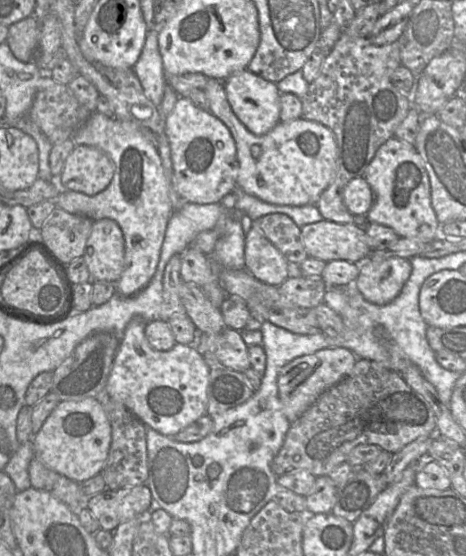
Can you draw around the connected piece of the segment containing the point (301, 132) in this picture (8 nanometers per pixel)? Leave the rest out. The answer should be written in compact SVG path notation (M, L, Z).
M208 78L204 92L209 111L229 128L235 140L238 160L237 186L246 193L273 205L316 205L322 192L332 182L337 170L337 143L333 132L321 123L301 117L290 121L280 121L268 133L257 136L250 132L233 112L227 99L224 81Z

